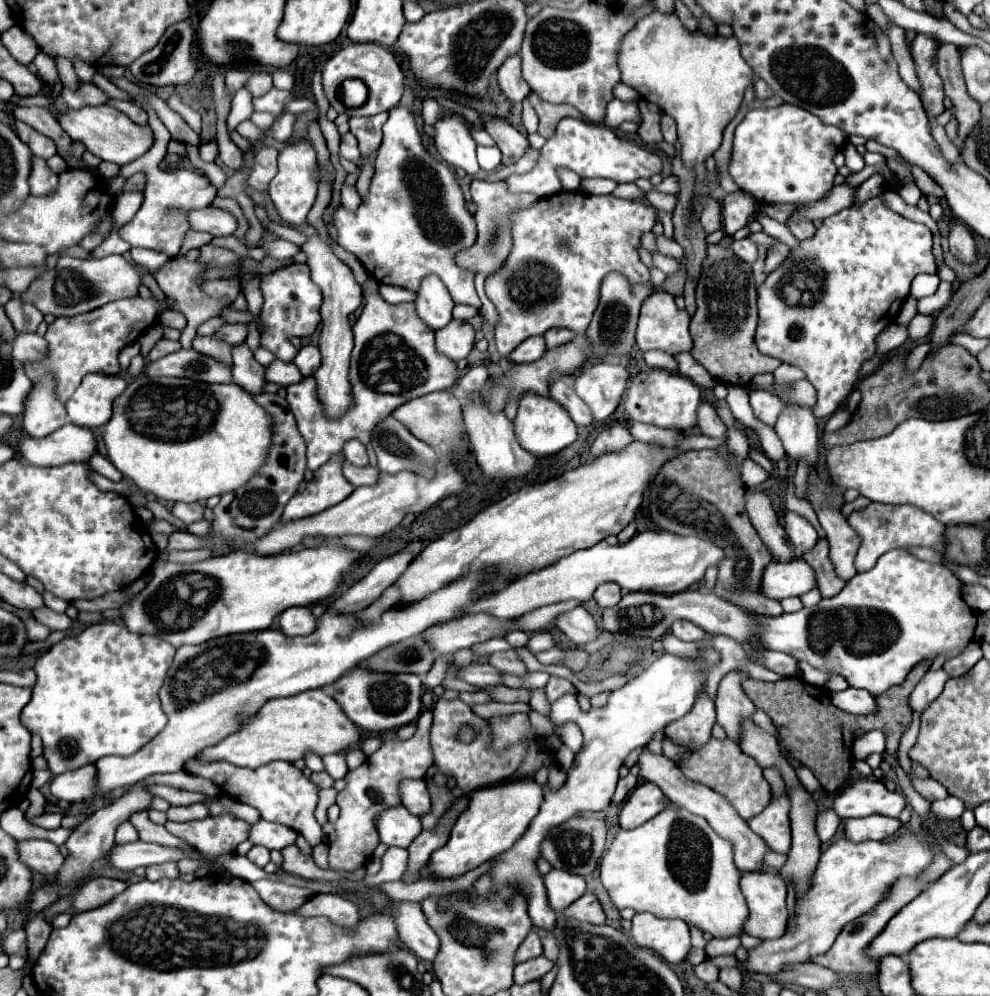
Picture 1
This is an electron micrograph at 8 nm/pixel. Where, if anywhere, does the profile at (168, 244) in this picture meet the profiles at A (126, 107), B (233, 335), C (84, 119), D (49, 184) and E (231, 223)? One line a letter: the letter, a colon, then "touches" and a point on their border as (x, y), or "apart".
A: touches (146, 114)
B: apart
C: touches (147, 150)
D: apart
E: touches (194, 210)

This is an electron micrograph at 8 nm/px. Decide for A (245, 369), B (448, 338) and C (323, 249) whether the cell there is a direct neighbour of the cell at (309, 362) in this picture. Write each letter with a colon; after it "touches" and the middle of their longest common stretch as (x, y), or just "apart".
A: apart
B: apart
C: touches (321, 359)

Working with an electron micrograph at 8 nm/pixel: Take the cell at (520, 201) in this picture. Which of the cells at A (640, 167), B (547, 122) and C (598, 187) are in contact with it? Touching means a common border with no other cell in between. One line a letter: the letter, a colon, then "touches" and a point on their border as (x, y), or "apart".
A: touches (521, 192)
B: apart
C: apart

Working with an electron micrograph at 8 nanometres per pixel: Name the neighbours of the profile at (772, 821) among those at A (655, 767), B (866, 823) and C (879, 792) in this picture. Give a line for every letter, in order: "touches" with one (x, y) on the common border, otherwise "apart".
A: touches (758, 835)
B: apart
C: apart

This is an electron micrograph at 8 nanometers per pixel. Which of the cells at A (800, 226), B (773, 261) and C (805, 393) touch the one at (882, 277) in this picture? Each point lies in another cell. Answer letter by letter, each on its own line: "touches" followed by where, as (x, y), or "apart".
A: touches (811, 237)
B: touches (781, 263)
C: touches (816, 391)

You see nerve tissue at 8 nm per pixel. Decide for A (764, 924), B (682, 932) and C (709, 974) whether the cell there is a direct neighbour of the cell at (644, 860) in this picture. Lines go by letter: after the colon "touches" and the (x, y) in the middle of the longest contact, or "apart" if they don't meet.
A: touches (745, 902)
B: touches (664, 917)
C: apart

